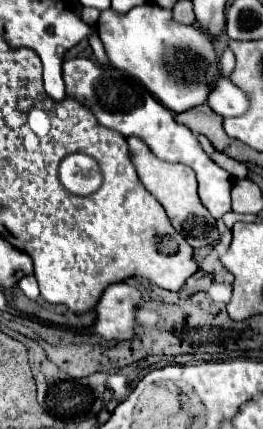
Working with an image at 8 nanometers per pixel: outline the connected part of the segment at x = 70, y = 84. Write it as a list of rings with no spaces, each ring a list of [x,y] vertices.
[[[75,57],[75,59],[69,59],[63,63],[63,81],[65,81],[67,97],[77,99],[81,105],[87,105],[93,111],[99,125],[119,131],[123,137],[141,139],[143,143],[147,143],[151,153],[163,161],[183,163],[187,167],[191,167],[197,175],[199,199],[201,199],[203,207],[215,219],[219,219],[223,213],[231,211],[229,191],[231,191],[233,179],[227,175],[227,171],[223,171],[219,165],[215,165],[205,155],[197,137],[185,125],[175,123],[173,113],[169,109],[165,109],[141,83],[123,75],[119,69],[95,63],[85,57]]]

